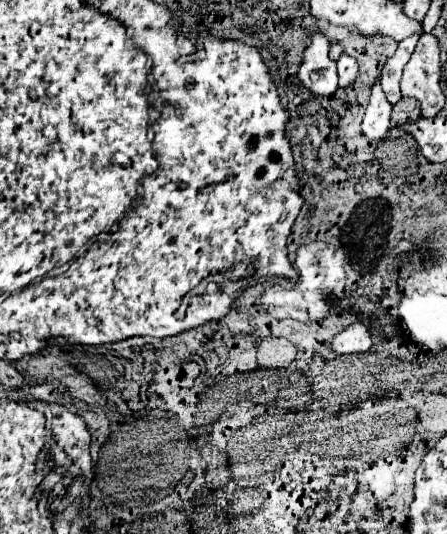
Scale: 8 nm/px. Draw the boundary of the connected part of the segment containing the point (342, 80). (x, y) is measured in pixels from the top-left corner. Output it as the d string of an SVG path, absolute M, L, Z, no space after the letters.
M341 54L339 60L337 60L337 70L339 70L339 86L349 86L357 74L359 74L359 64L355 58L347 56L347 54Z

